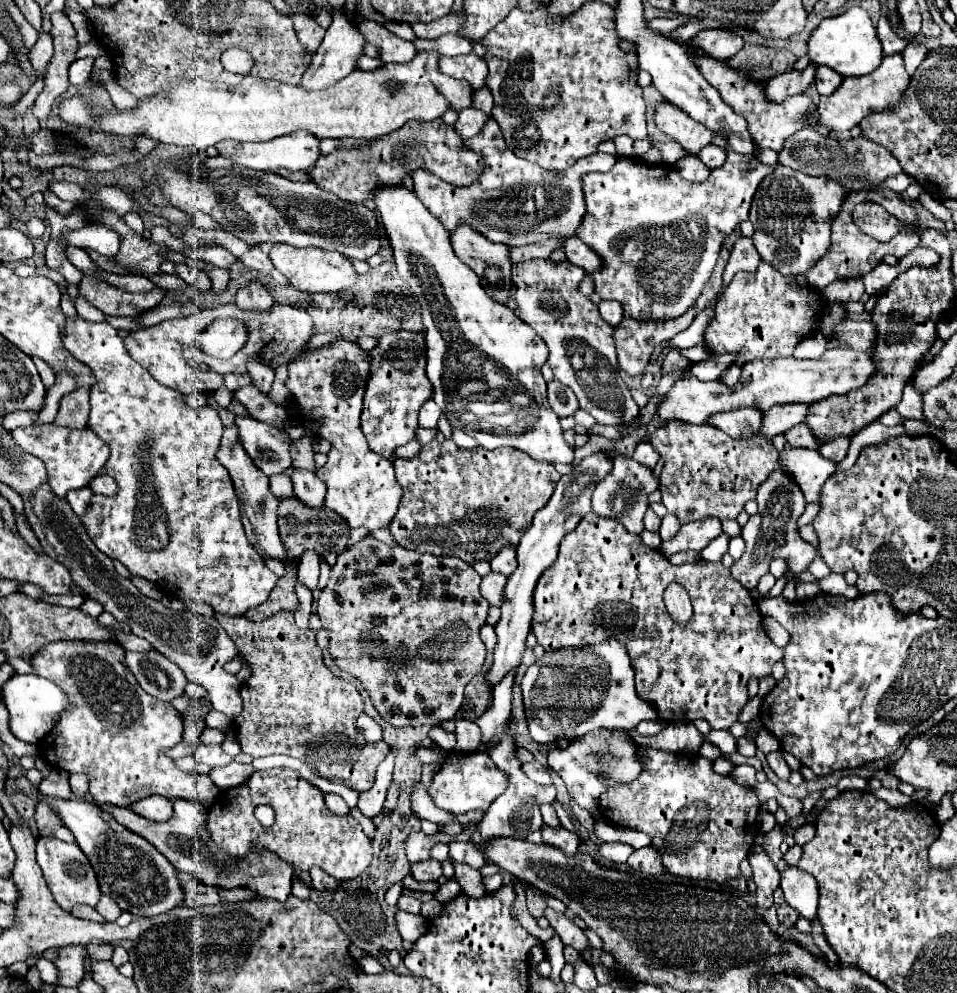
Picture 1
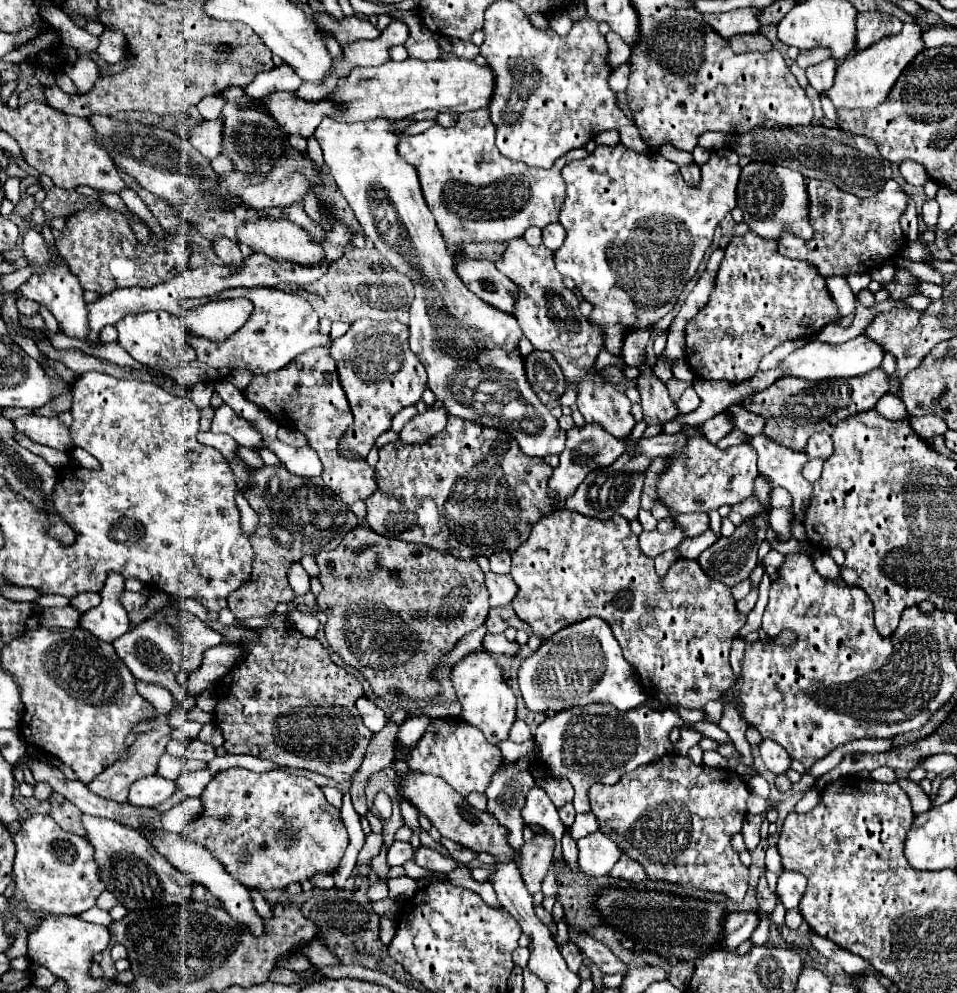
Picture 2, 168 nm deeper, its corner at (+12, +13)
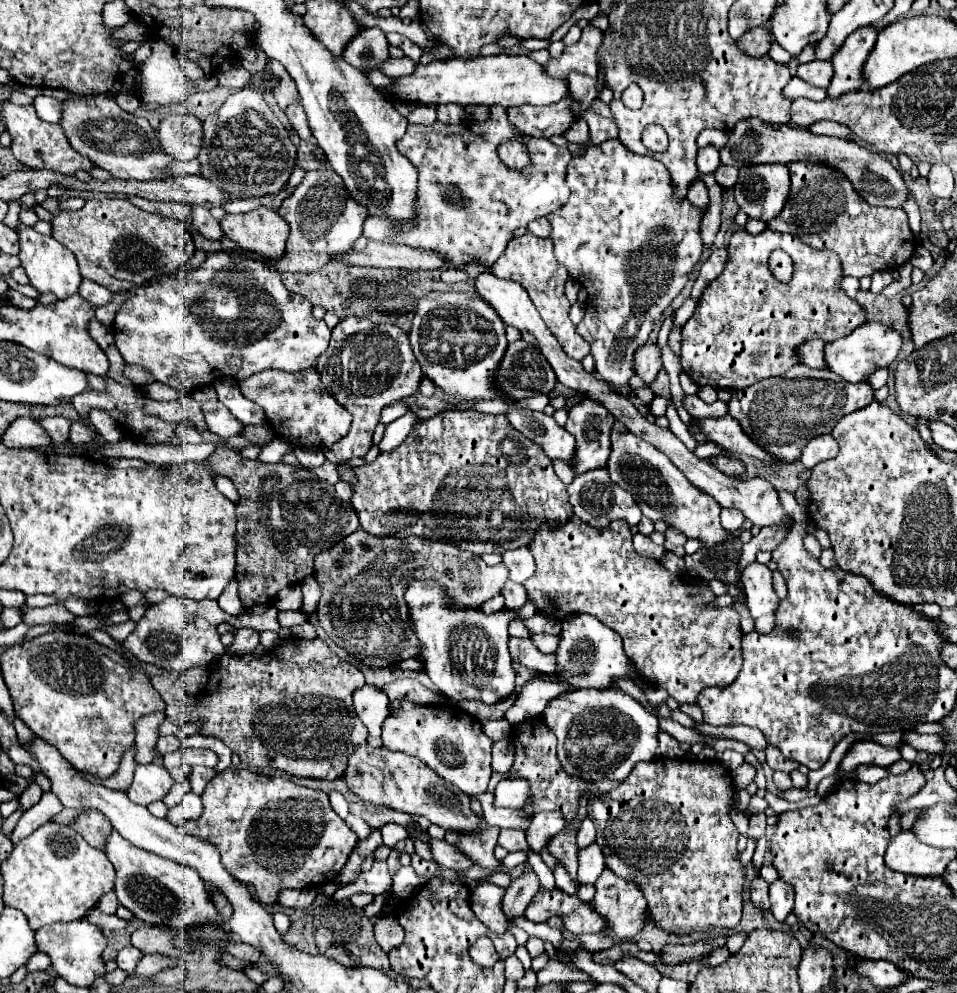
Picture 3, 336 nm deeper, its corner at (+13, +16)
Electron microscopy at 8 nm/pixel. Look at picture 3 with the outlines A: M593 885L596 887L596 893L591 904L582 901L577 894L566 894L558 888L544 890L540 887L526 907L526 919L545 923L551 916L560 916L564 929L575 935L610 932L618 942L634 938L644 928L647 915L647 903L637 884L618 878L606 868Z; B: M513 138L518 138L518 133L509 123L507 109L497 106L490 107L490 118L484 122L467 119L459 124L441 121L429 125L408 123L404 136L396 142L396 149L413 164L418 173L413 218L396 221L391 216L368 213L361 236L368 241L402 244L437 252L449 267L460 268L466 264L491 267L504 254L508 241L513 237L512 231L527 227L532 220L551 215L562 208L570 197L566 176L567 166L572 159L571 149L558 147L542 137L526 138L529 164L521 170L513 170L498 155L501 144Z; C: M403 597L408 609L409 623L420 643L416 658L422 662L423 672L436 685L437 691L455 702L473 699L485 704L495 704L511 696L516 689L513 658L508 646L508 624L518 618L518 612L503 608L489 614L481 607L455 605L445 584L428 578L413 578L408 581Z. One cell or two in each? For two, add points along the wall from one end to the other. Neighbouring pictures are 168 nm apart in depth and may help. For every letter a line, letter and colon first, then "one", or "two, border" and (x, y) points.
A: two, border (593, 903), (593, 907), (606, 918), (610, 931)
B: one
C: one

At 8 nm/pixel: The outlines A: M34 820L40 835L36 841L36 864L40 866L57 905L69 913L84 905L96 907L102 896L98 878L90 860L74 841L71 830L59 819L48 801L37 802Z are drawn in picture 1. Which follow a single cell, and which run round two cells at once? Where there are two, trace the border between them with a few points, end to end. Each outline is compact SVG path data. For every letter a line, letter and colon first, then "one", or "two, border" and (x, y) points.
A: two, border (40, 836), (53, 835), (63, 841), (74, 842)

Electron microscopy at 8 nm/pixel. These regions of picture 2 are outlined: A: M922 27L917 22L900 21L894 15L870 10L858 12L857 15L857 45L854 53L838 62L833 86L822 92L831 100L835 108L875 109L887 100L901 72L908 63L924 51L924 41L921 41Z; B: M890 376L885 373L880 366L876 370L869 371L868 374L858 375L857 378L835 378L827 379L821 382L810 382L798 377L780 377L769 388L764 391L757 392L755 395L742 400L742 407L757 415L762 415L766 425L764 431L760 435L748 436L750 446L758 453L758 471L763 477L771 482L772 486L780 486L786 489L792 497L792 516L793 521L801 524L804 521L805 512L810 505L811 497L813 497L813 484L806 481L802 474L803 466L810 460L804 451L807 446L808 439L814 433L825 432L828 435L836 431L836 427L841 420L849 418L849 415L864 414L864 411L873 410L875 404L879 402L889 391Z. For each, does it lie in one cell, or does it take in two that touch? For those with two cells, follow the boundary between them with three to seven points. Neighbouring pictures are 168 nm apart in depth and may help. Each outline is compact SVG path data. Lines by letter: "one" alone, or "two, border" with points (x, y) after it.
A: two, border (904, 23), (898, 32), (876, 40), (864, 49), (855, 51)
B: two, border (762, 434), (767, 434), (781, 444), (803, 451)

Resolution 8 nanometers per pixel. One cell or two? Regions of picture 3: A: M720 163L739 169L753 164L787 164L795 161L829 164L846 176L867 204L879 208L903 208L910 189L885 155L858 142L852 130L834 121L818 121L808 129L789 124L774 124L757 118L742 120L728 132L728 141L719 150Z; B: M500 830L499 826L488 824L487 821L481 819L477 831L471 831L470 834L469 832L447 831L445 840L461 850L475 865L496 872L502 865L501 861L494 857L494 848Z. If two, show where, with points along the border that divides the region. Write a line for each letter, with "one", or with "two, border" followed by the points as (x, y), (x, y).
A: two, border (807, 131), (831, 135), (855, 140)
B: one

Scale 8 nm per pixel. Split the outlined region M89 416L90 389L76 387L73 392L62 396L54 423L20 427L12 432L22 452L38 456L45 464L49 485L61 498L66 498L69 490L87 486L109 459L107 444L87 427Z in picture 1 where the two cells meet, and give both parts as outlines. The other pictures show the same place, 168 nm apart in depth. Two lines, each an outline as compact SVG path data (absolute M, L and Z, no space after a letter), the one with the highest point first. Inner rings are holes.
M76 387L73 392L62 396L54 424L69 429L82 429L87 427L89 416L90 389Z
M58 424L31 425L12 432L22 452L38 456L47 469L49 485L56 496L66 498L69 490L83 488L104 469L110 450L89 427L69 429Z

